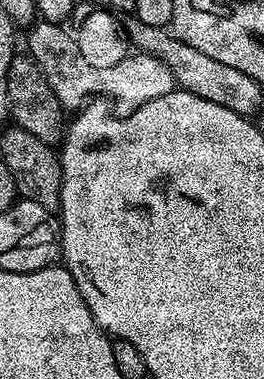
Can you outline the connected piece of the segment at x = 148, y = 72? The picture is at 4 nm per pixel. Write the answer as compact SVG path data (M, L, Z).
M40 19L30 25L29 31L26 51L35 59L37 66L41 66L45 82L49 82L64 109L79 110L92 98L102 98L113 105L119 116L131 116L153 98L161 98L177 88L169 66L155 56L136 51L135 56L116 59L113 66L97 66L80 52L66 27Z

